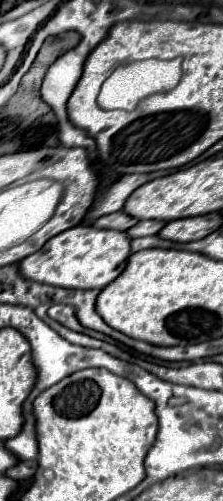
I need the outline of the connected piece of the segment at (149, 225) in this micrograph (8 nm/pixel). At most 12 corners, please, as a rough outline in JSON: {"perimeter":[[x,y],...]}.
{"perimeter":[[140,220],[126,234],[130,238],[154,236],[164,228],[160,220]]}

